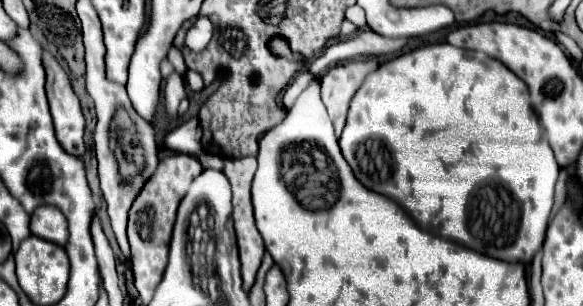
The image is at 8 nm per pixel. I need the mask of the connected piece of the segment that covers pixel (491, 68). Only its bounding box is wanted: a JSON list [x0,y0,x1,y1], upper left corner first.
[339,44,559,266]

